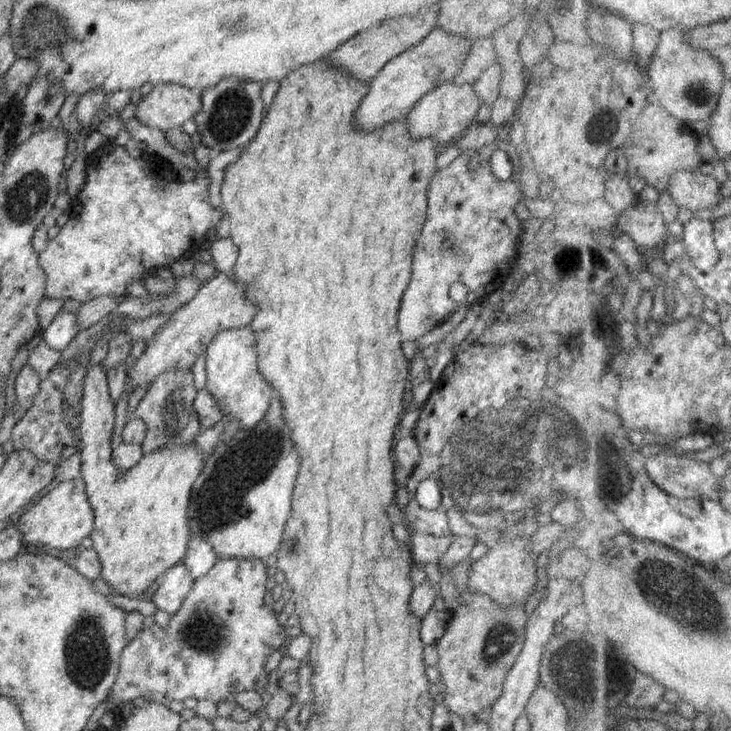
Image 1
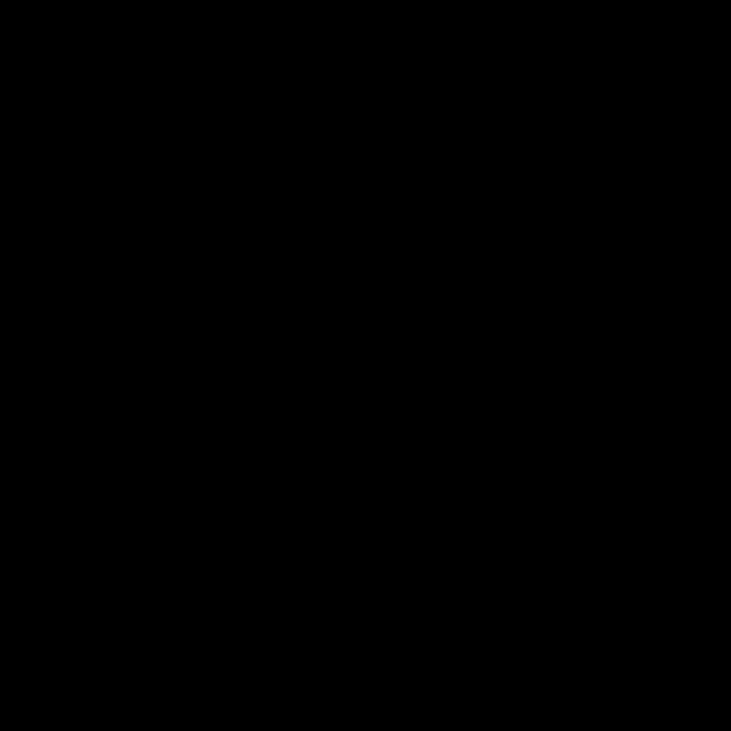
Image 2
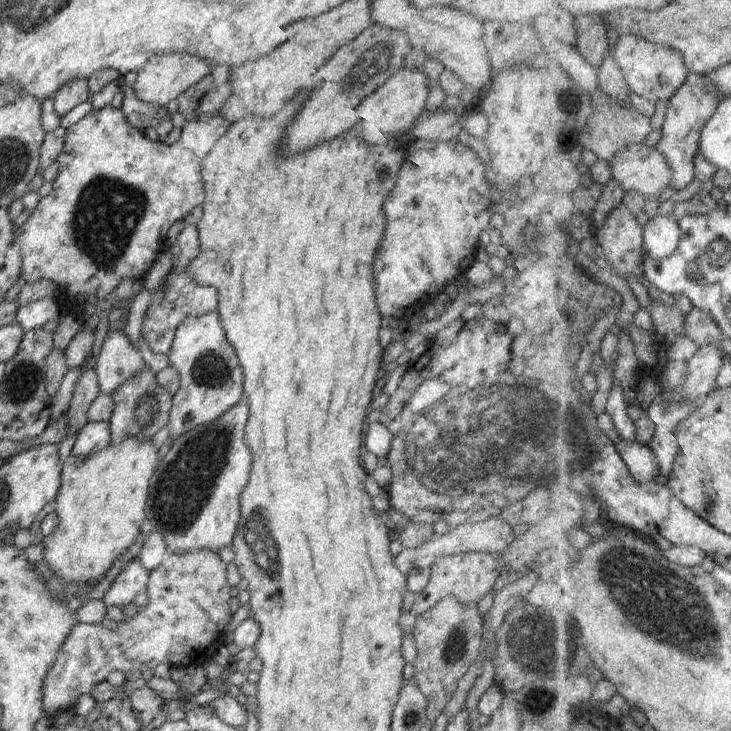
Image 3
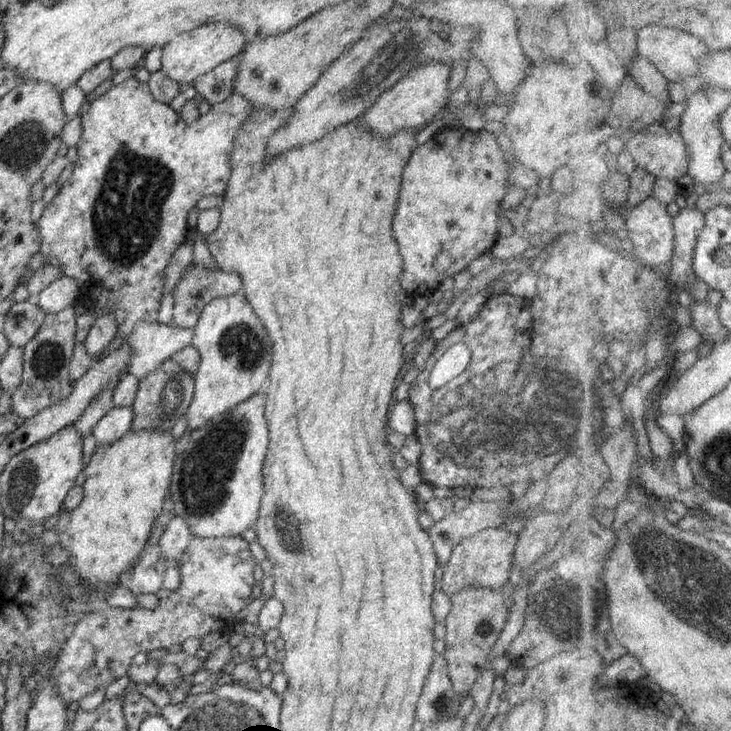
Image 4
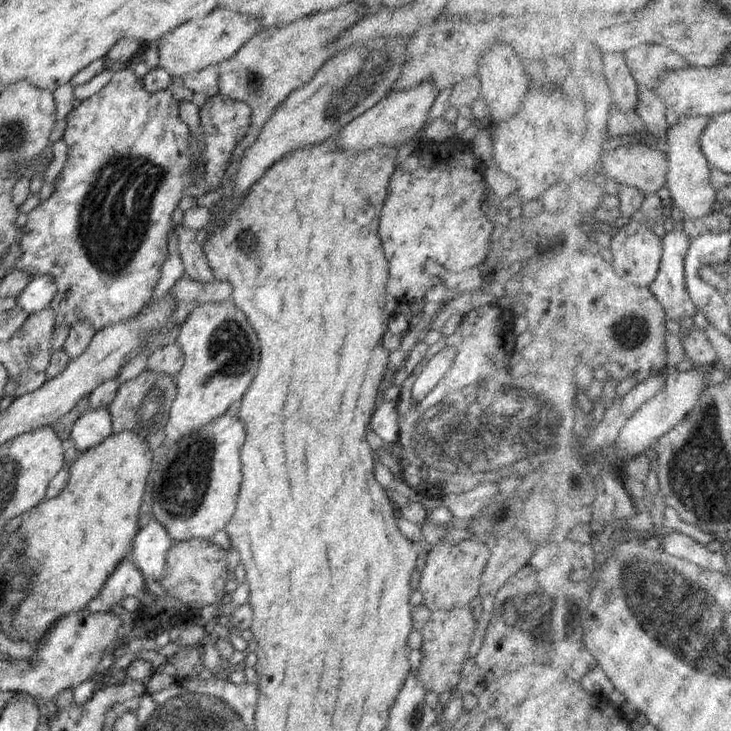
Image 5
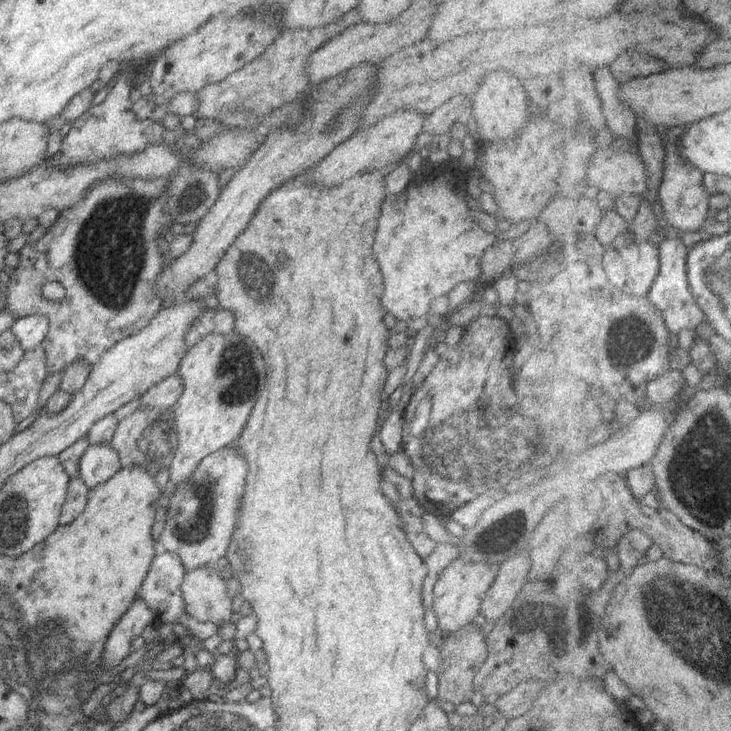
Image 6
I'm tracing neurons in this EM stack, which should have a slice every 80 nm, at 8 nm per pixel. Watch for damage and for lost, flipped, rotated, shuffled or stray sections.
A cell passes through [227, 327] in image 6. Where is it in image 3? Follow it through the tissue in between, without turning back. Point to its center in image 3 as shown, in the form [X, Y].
[180, 297]

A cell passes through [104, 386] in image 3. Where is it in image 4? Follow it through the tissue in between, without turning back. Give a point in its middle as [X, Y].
[152, 344]

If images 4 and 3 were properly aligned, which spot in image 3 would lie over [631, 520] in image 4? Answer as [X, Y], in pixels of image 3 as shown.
[606, 548]

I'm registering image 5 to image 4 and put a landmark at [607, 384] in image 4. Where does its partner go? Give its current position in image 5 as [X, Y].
[589, 395]

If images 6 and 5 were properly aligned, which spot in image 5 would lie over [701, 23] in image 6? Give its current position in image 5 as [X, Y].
[712, 22]

